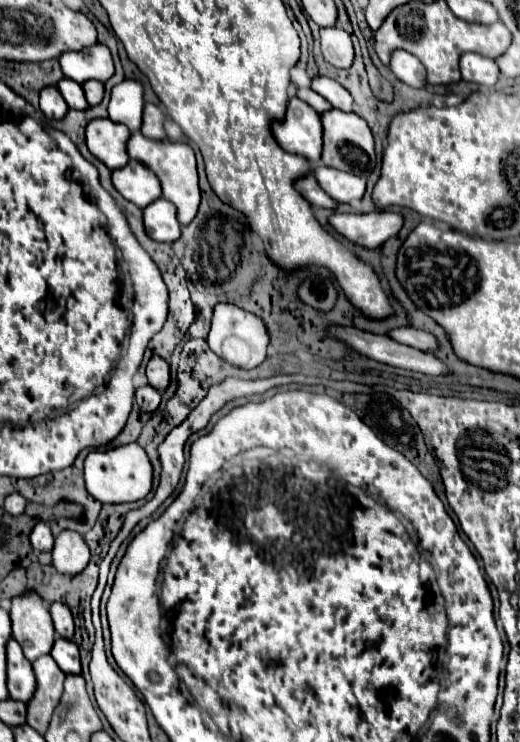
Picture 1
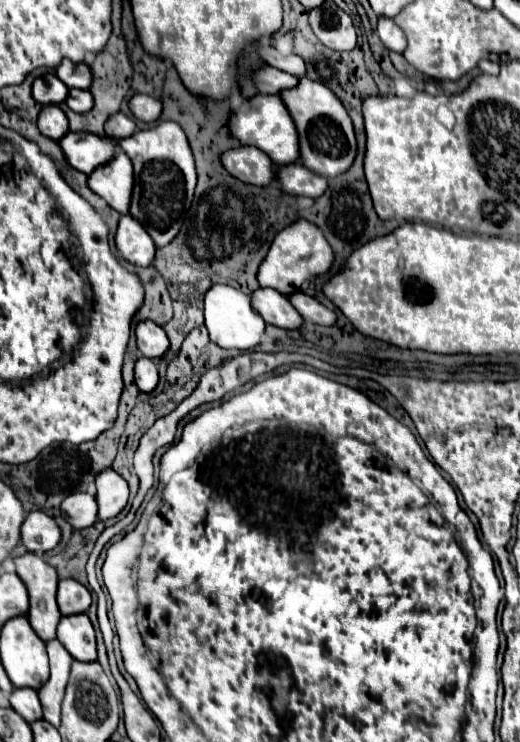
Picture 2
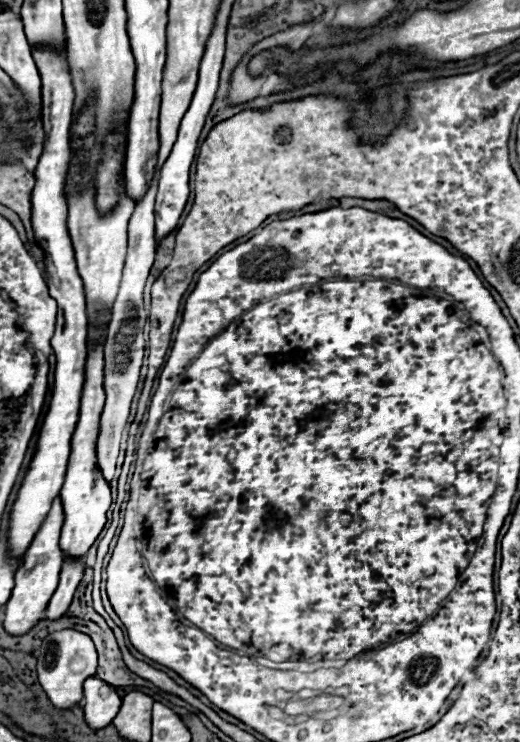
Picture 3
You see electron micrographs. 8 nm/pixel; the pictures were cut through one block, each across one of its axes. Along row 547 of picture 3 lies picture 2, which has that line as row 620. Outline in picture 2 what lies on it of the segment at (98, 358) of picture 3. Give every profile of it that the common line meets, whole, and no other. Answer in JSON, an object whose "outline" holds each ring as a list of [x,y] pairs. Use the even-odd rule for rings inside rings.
{"outline":[[[86,612],[62,616],[58,624],[58,640],[80,662],[92,662],[98,658],[96,632]]]}

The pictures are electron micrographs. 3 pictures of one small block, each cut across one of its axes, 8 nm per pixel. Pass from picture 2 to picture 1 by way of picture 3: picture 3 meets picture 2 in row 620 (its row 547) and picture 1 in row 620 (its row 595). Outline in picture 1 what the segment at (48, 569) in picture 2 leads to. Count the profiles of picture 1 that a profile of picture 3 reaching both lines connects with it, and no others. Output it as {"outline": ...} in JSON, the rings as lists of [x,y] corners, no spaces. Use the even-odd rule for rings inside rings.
{"outline":[[[24,592],[24,596],[14,596],[10,606],[12,636],[22,646],[24,656],[34,662],[36,658],[50,652],[56,630],[52,628],[52,616],[44,600],[34,592]]]}

